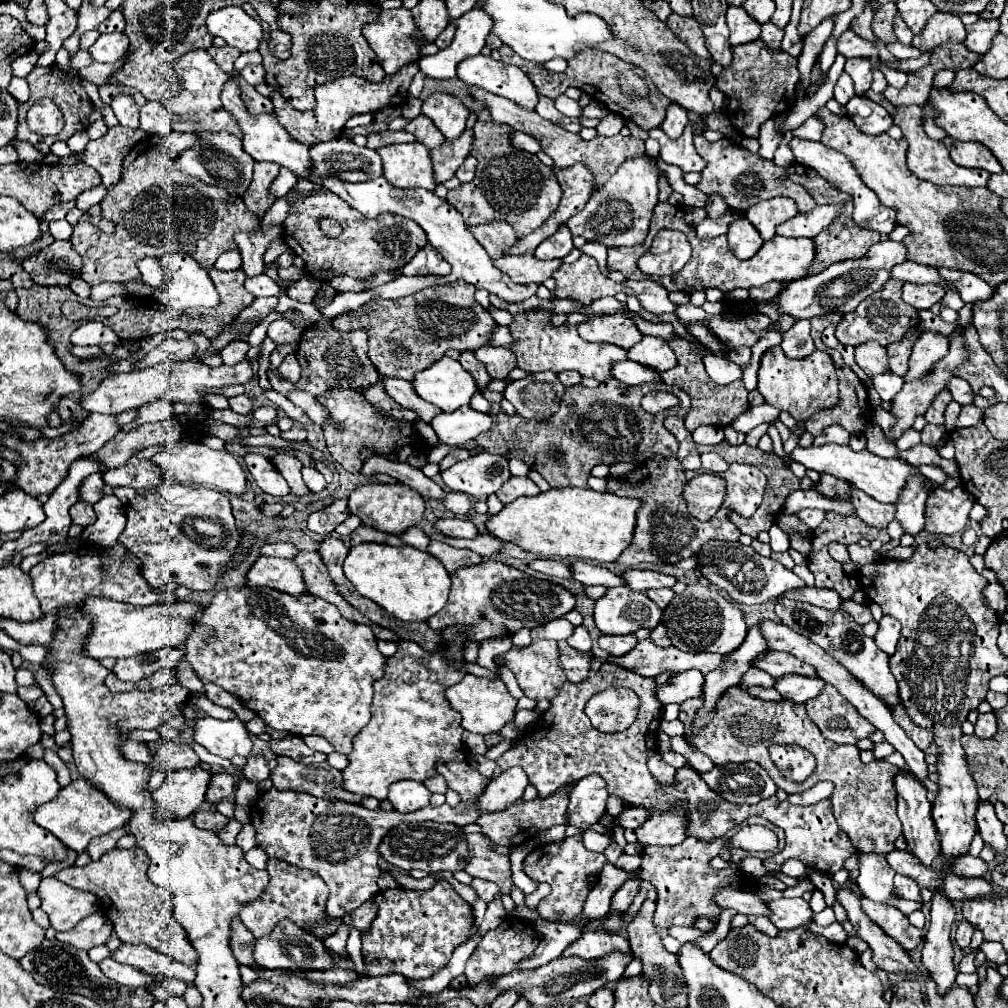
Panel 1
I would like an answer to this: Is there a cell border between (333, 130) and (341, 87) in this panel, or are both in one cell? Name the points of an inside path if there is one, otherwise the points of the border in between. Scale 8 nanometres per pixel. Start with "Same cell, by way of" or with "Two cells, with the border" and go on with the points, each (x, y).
Same cell, by way of (333, 109)

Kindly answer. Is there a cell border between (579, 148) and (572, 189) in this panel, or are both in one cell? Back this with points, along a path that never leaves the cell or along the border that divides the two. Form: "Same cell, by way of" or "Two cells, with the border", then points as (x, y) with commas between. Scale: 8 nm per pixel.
Two cells, with the border (554, 168), (565, 170), (577, 163), (586, 165), (593, 174), (594, 191)

